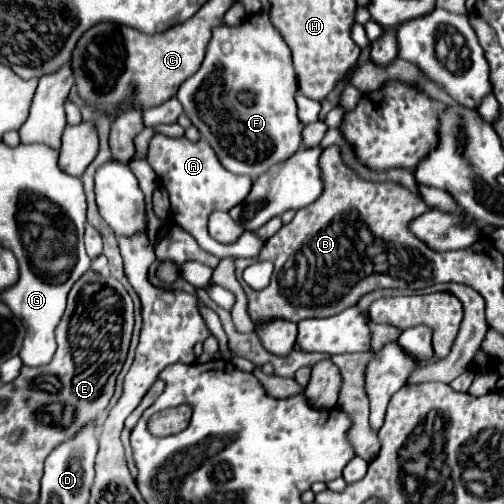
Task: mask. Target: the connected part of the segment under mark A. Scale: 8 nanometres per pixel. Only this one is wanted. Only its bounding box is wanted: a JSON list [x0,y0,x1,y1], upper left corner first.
[147,134,264,258]

